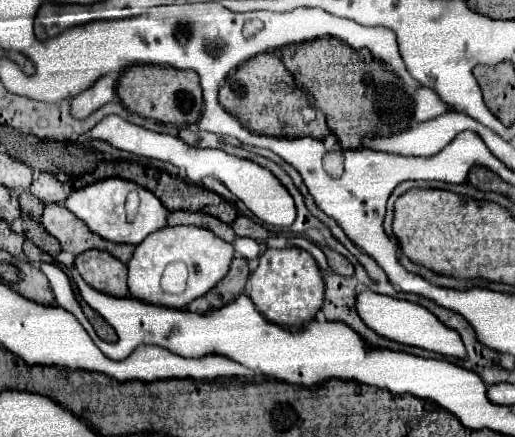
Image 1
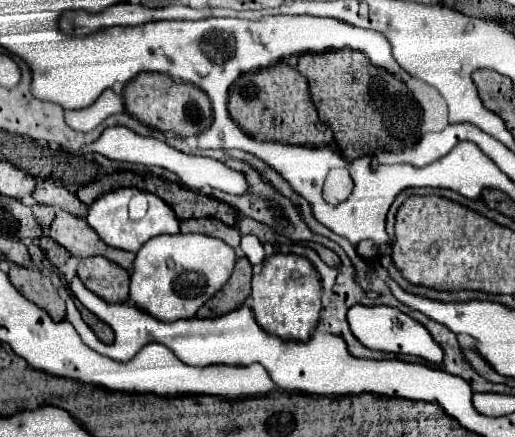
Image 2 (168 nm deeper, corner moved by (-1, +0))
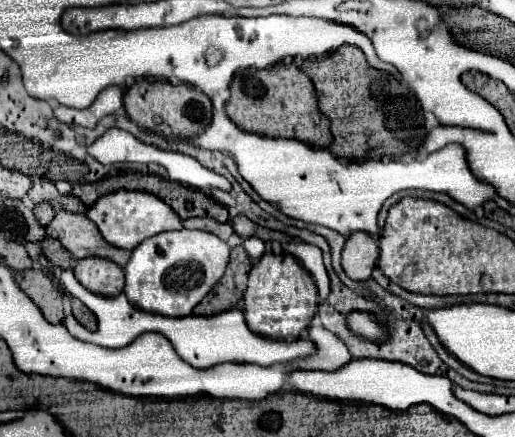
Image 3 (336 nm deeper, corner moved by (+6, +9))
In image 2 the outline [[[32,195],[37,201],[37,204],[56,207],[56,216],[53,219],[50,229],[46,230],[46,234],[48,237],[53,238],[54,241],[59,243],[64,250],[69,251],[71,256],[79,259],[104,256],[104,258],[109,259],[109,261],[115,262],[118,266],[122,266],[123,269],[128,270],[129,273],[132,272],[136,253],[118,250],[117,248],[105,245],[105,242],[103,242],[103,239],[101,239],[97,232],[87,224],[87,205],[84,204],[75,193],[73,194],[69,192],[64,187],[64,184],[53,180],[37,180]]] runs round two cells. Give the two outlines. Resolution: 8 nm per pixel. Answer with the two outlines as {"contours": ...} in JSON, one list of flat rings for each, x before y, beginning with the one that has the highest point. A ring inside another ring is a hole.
{"contours":[[[37,180,32,195,37,204,56,207,56,209,69,212,77,218,86,219,87,205,75,193,69,192,64,184,53,180]],[[57,209,53,223,50,229,46,230,46,234,75,258,104,256,129,273,134,268,136,253,105,245,103,239,87,224,86,219,77,218,64,210]]]}

